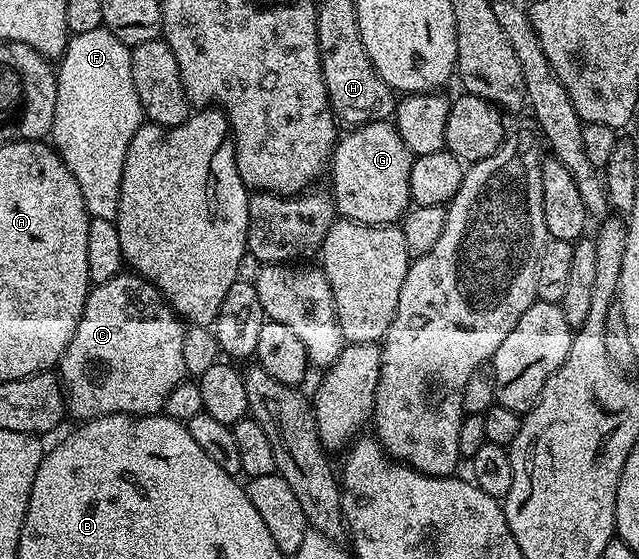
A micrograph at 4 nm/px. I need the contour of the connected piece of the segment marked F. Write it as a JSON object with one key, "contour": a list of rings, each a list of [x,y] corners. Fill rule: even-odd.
{"contour":[[[103,25],[99,29],[91,29],[91,33],[79,33],[70,38],[65,45],[65,54],[60,56],[56,73],[57,96],[51,132],[52,146],[67,165],[71,177],[75,177],[90,216],[94,219],[116,220],[123,161],[127,157],[131,139],[143,122],[139,93],[135,93],[135,77],[131,77],[131,49]]]}

